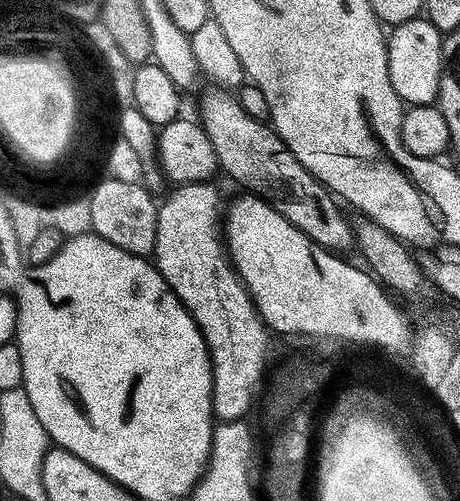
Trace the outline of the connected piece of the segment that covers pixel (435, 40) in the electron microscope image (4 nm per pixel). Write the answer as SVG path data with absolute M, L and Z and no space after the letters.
M426 17L410 19L390 28L386 36L387 41L387 64L389 65L389 81L393 81L393 89L397 97L404 104L420 107L426 103L434 104L439 98L439 82L443 72L443 41L444 32L436 29Z

